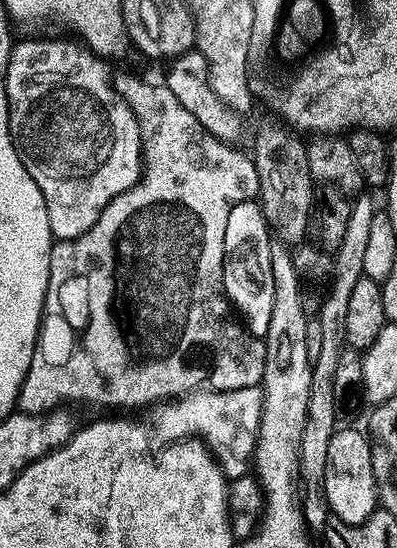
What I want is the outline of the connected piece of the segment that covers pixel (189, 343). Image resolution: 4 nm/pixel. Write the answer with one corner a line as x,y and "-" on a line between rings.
115,71
112,83
120,98
132,110
136,122
140,126
142,139
142,174
137,182
124,194
112,198
108,206
96,218
96,222
84,234
71,240
57,241
50,250
50,277
46,291
46,307
42,314
42,326
38,333
38,347
34,349
34,357
30,363
28,374
24,378
22,388
18,391
17,407
33,416
41,416
44,412
53,412
65,400
87,400
90,404
147,404
166,402
198,389
212,392
228,390
244,390
261,385
266,365
266,341
263,337
253,336
245,323
233,311
226,298
224,286
224,230
228,230
228,214
240,202
254,200
258,196
258,175
253,159
242,152
237,152
234,144
226,144
216,138
180,106
176,94
167,88
165,83
149,84
130,72

